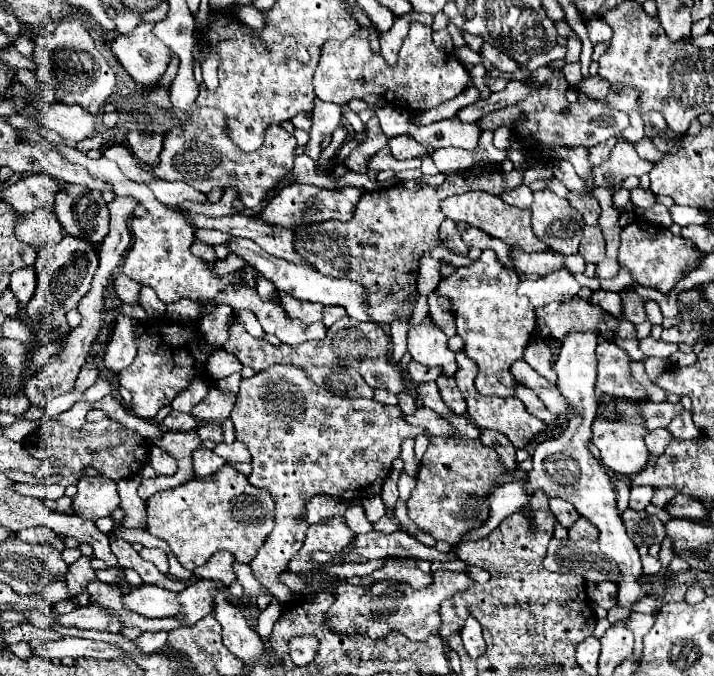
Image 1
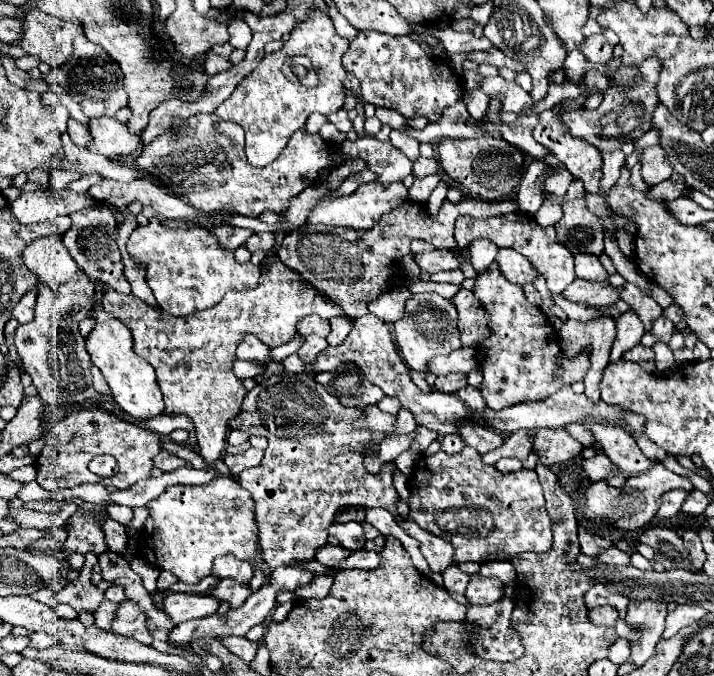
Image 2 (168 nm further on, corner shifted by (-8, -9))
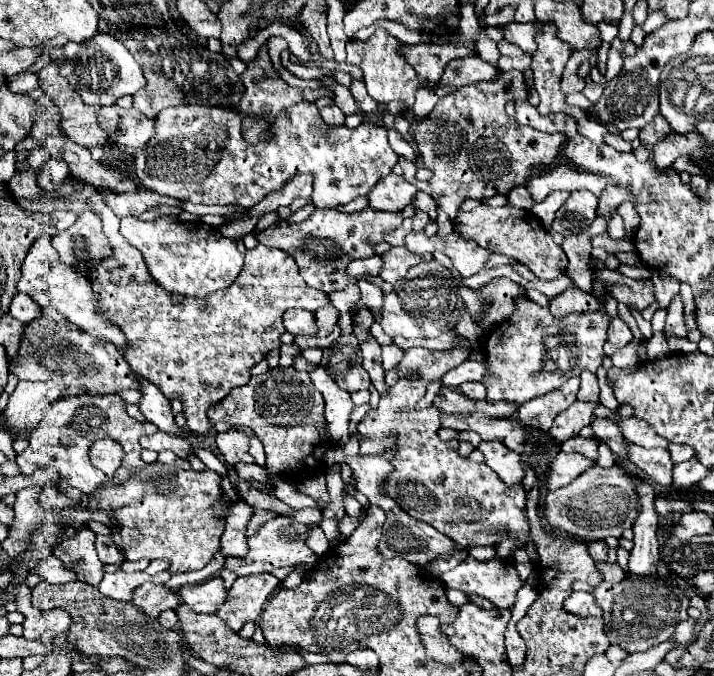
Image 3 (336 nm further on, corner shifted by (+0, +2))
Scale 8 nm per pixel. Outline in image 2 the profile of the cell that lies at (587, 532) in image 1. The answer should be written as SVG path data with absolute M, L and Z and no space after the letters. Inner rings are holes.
M609 548L605 552L601 552L597 556L599 562L607 564L607 566L627 566L629 564L629 558L627 558L627 552L619 550L619 548Z

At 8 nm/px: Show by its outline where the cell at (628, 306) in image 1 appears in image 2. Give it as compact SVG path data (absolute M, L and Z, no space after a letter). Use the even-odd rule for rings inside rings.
M657 318L655 322L653 322L653 328L651 328L651 334L655 334L661 342L669 342L671 340L671 336L673 336L673 332L675 332L675 324L669 320L669 318Z

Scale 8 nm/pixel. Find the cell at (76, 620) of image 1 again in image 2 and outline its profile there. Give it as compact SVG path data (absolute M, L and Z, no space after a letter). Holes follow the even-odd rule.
M131 602L121 604L121 608L117 610L117 616L111 624L111 632L127 636L127 638L135 638L137 642L143 642L143 644L153 642L153 636L147 628L147 614Z

